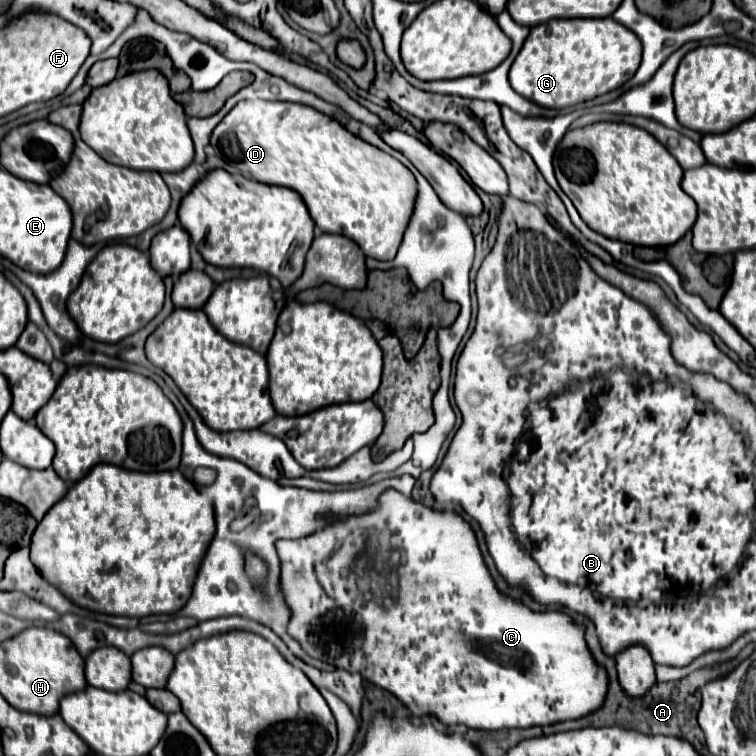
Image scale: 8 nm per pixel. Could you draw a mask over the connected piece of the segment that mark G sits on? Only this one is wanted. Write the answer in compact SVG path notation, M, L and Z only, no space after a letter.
M565 18L565 20L549 20L545 24L539 24L531 28L531 34L527 36L521 54L515 58L511 70L509 70L509 82L511 88L525 98L531 98L531 102L545 106L545 108L567 108L575 106L587 100L593 100L601 94L607 94L621 84L625 84L641 62L641 42L639 38L627 30L623 24L615 22L613 18Z

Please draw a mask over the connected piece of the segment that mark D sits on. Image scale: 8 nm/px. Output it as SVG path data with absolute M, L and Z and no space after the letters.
M241 100L213 130L211 146L243 176L299 192L323 232L351 238L365 256L395 258L413 214L417 180L399 160L353 136L331 116L305 104Z

